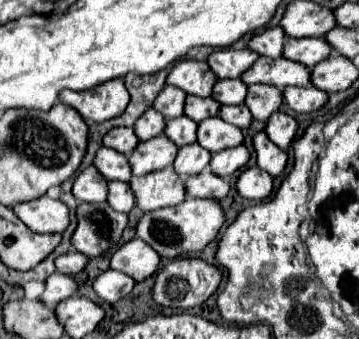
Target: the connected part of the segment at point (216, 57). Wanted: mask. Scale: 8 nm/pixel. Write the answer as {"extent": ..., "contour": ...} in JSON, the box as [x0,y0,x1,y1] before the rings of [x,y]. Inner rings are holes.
{"extent":[208,48,258,78],"contour":[[[224,48],[224,50],[214,50],[208,56],[208,66],[216,74],[216,78],[238,78],[256,60],[258,60],[258,52],[252,52],[250,48],[244,48],[244,50]]]}

